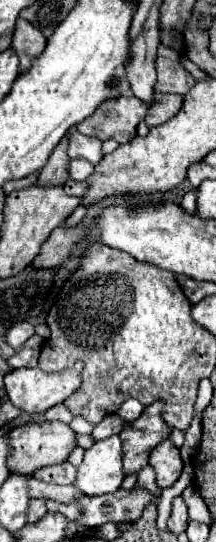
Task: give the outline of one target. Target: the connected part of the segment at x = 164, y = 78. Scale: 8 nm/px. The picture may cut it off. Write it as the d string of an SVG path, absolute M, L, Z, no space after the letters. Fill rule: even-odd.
M159 46L155 66L157 66L157 84L155 84L157 92L185 96L195 84L195 78L181 66L181 54L177 54L175 50Z

